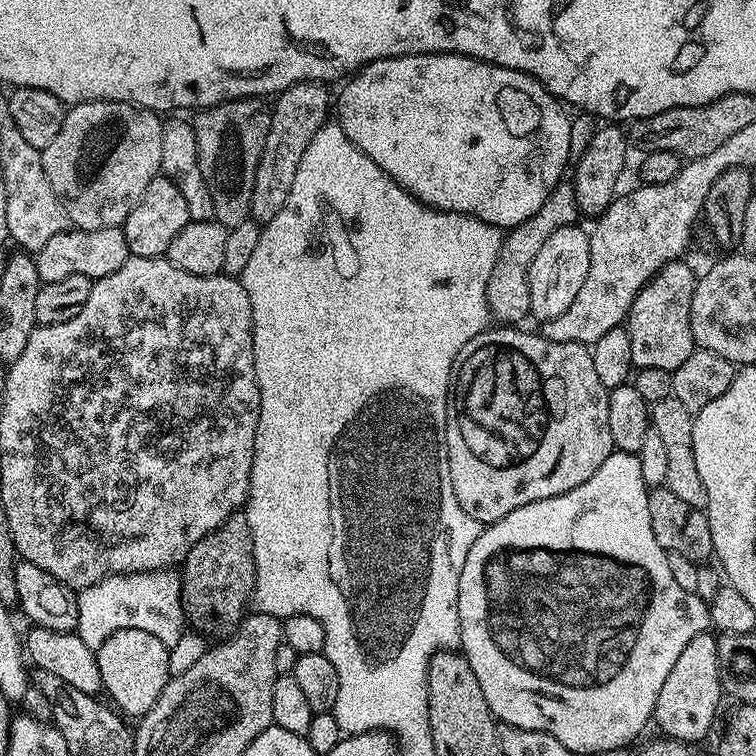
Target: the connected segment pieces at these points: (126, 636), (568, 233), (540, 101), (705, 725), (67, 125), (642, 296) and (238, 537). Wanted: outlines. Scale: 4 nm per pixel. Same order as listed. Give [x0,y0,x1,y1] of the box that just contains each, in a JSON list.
[[95,629,170,717],[528,226,590,322],[334,52,570,230],[654,631,722,742],[41,100,162,230],[626,259,698,372],[181,515,256,638]]

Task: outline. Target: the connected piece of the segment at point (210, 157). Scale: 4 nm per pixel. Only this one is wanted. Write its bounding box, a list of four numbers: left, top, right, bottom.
[190,98,272,229]

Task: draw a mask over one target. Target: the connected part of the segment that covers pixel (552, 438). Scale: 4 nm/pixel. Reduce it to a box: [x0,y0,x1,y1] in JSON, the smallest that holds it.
[446,326,614,526]

